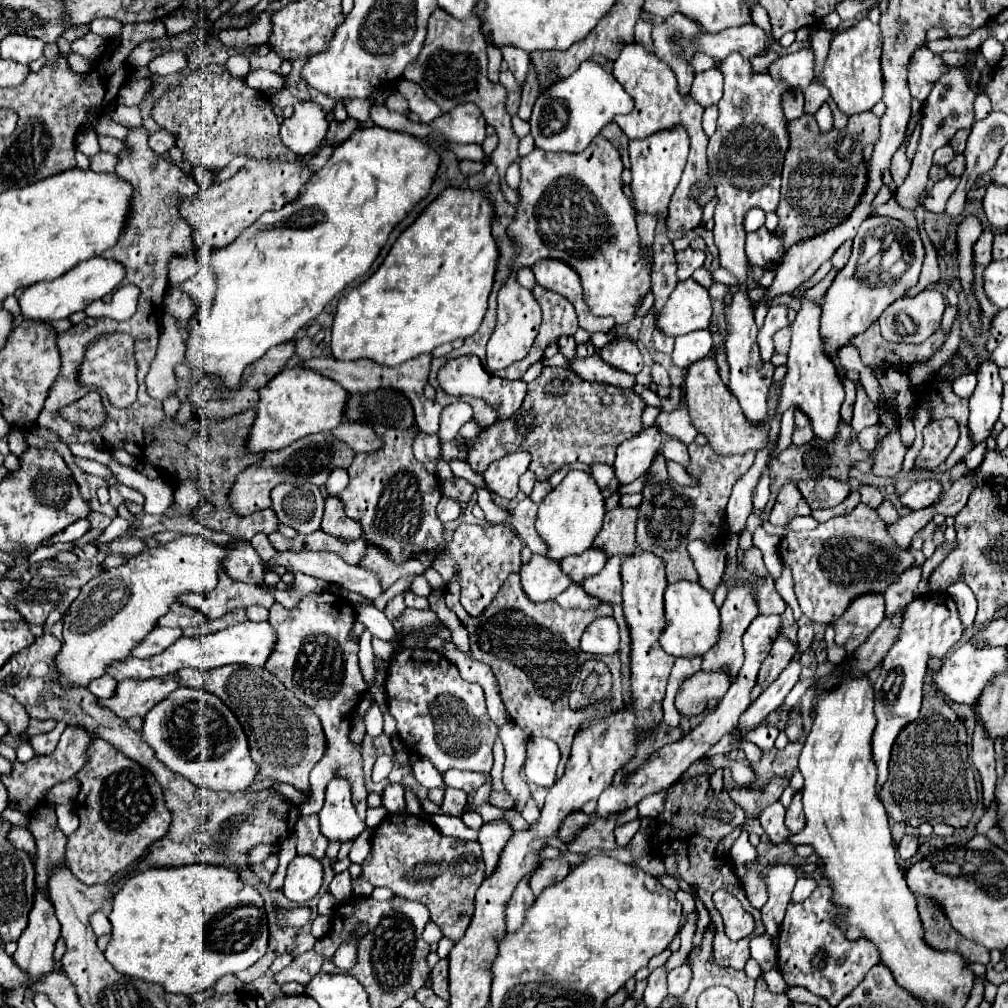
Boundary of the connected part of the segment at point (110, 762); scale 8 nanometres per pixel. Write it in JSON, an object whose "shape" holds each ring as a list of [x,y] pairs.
{"shape":[[[106,740],[92,744],[92,760],[76,778],[82,782],[76,798],[80,826],[68,836],[66,866],[82,884],[100,884],[124,870],[152,842],[160,840],[172,822],[164,794],[154,774],[118,752]]]}

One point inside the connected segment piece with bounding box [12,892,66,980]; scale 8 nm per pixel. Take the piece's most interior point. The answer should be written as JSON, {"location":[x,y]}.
{"location":[35,955]}

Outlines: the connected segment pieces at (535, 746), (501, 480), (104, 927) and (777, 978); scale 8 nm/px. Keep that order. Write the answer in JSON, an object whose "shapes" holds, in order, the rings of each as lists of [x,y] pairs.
{"shapes":[[[[530,738],[526,746],[524,774],[528,782],[550,788],[556,782],[556,766],[560,762],[560,750],[547,738]]],[[[514,452],[496,460],[482,474],[486,490],[500,498],[512,500],[518,494],[518,480],[528,470],[530,456],[528,452]]],[[[92,914],[90,916],[90,924],[92,924],[92,928],[94,928],[94,932],[96,932],[96,936],[100,938],[102,934],[108,934],[112,928],[110,928],[110,920],[108,920],[108,916],[106,914]]],[[[770,970],[770,972],[766,972],[762,978],[766,980],[766,984],[768,984],[768,988],[770,988],[772,992],[782,994],[782,976],[780,976],[778,970]]]]}

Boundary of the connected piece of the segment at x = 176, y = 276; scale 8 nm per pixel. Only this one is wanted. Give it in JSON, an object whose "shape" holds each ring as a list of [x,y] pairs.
{"shape":[[[176,256],[176,258],[170,258],[168,270],[168,283],[170,286],[176,286],[192,278],[200,270],[200,266],[192,256]]]}

